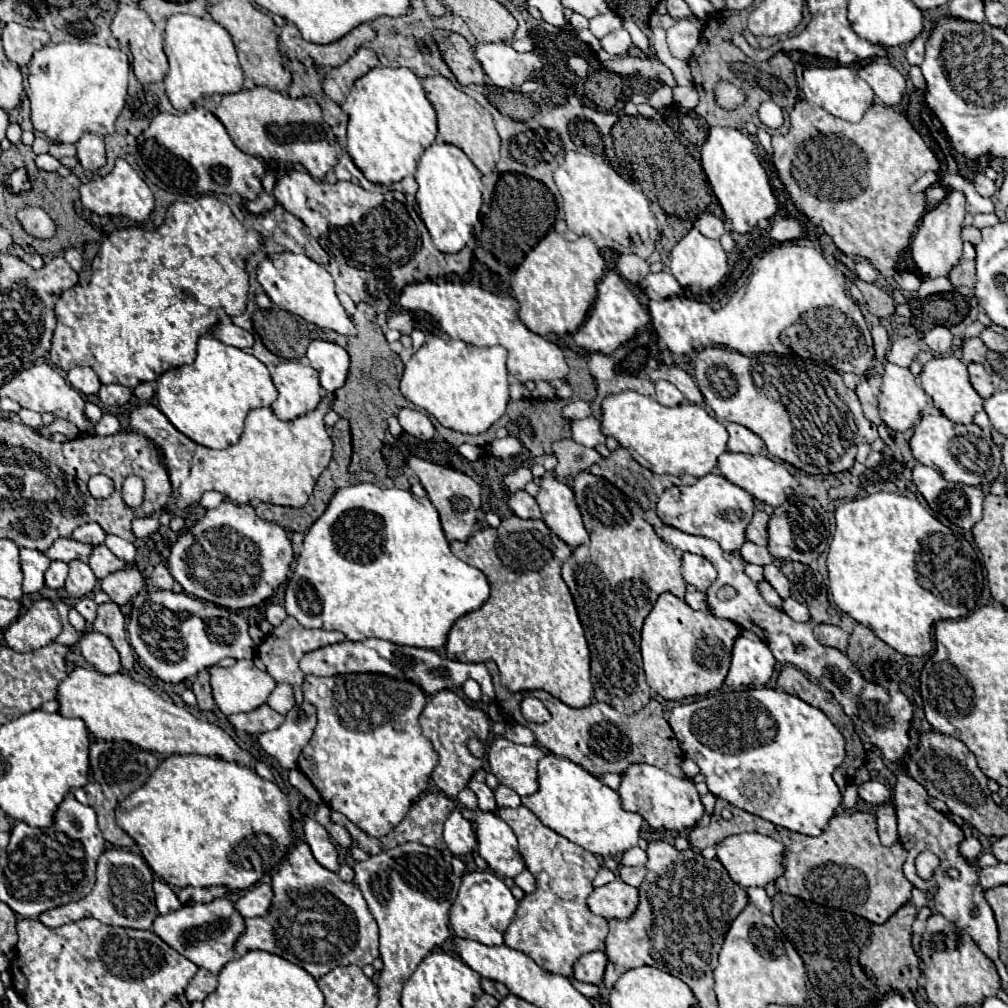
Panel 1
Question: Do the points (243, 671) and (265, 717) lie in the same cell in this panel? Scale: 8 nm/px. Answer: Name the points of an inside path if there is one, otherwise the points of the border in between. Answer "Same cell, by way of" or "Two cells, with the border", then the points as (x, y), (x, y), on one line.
Two cells, with the border (227, 718), (229, 715), (239, 713), (250, 713), (251, 711), (256, 711), (259, 707), (262, 707), (263, 705), (267, 704)

